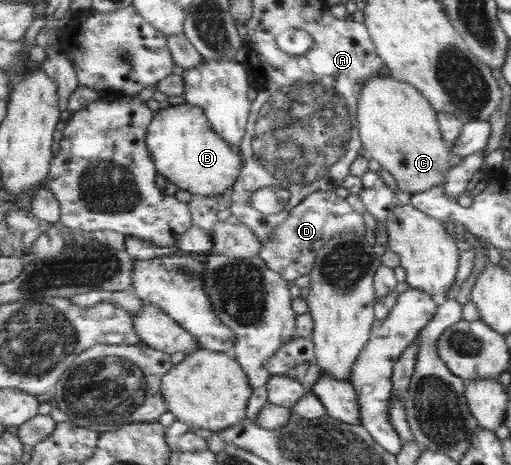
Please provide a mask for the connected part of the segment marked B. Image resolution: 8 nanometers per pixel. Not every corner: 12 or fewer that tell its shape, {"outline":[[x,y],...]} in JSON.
{"outline":[[164,104],[148,143],[193,196],[222,196],[243,156],[205,108]]}

